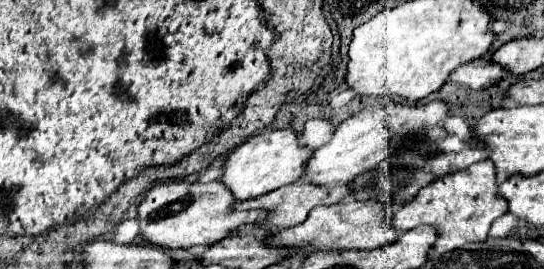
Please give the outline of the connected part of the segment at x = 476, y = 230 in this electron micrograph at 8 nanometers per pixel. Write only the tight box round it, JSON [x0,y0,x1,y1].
[390,161,506,253]

